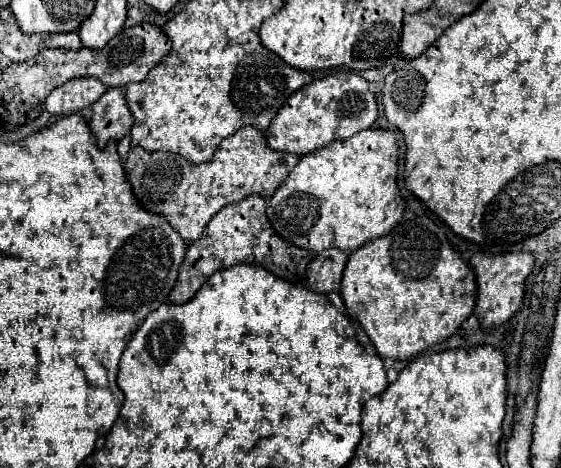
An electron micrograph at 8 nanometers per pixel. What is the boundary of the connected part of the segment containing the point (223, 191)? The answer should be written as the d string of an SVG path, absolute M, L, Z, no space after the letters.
M245 127L221 141L213 159L201 165L193 165L175 153L149 153L141 147L133 147L125 161L125 173L141 207L149 213L163 215L181 239L191 243L201 237L211 217L225 205L237 203L253 193L269 199L297 161L297 155L273 153L273 149L265 145L265 137L259 129Z

